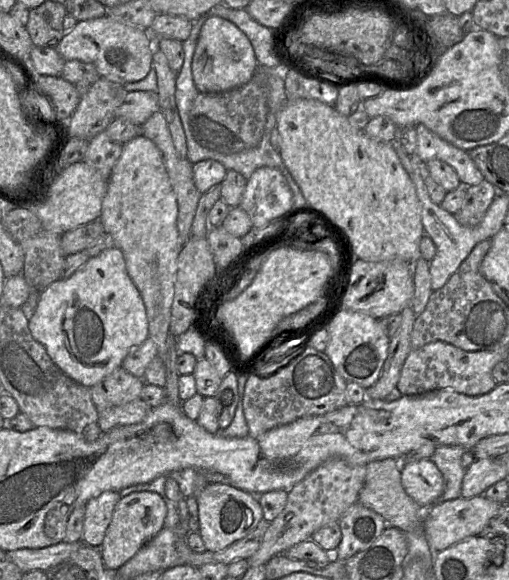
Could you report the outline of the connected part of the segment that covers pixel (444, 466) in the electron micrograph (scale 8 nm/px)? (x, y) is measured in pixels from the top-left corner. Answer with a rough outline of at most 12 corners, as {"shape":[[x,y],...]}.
{"shape":[[459,445],[437,446],[430,458],[445,483],[437,502],[461,496],[466,472]]}

